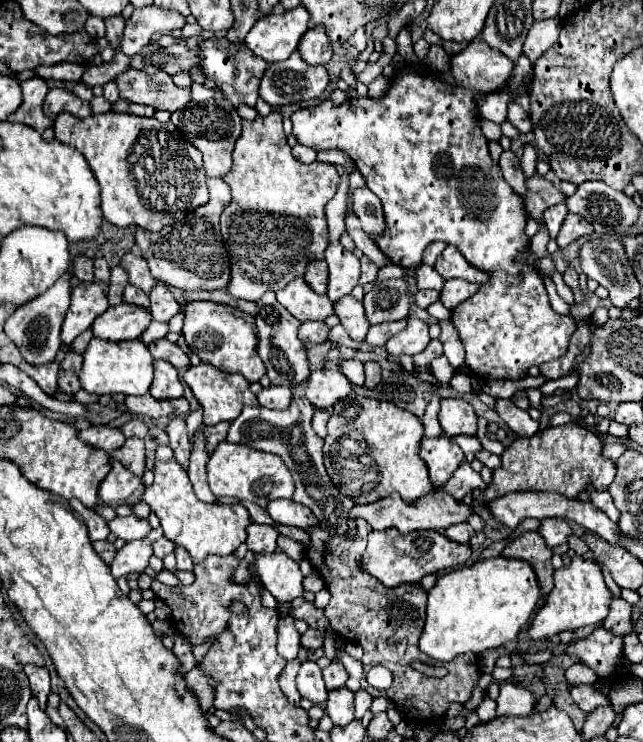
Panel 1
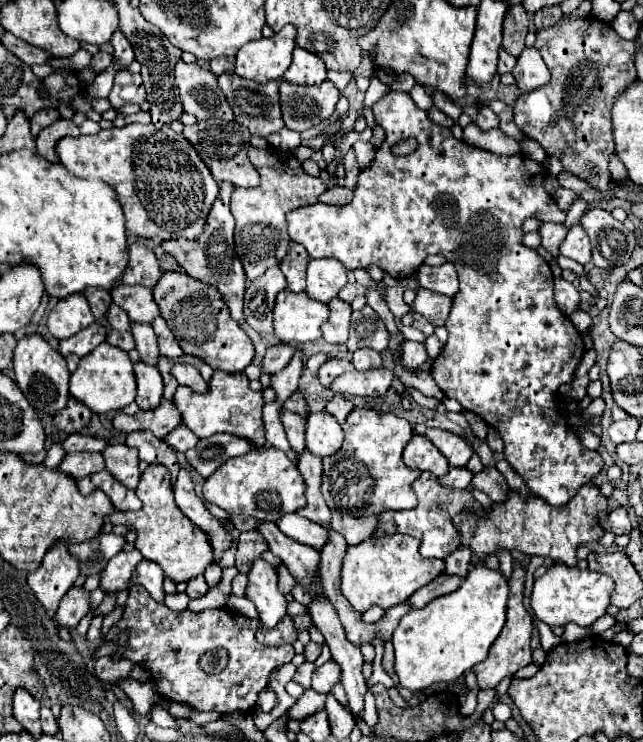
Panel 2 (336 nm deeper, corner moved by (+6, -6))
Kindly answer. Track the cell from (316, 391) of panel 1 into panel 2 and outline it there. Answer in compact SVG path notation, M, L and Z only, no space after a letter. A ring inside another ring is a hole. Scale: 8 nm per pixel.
M326 410L312 412L306 424L306 448L320 458L334 454L342 446L342 426Z

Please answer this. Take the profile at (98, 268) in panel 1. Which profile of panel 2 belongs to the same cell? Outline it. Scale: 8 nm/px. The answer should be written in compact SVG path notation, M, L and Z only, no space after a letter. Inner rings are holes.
M110 304L106 318L108 318L110 326L112 326L112 328L116 328L116 330L122 330L122 332L128 332L128 330L130 330L128 314L126 314L124 310L120 310L120 306L118 306L118 304Z

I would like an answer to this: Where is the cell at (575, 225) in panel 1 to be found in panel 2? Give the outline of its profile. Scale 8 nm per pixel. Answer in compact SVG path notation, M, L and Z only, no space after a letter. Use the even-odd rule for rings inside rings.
M574 224L568 230L568 236L560 244L560 254L566 256L566 258L576 260L580 264L588 264L590 262L590 240L588 240L588 236L586 236L582 226Z

